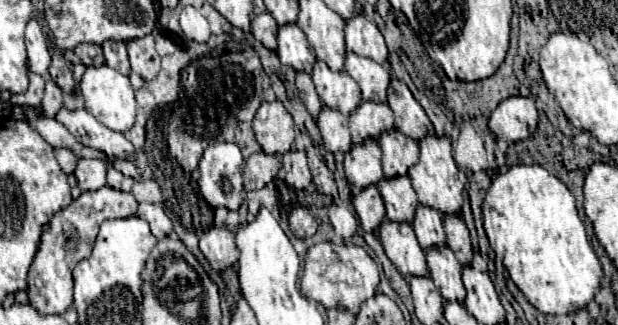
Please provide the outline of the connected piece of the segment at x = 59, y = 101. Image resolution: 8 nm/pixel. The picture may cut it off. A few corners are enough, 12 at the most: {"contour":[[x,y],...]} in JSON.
{"contour":[[46,83],[42,109],[48,117],[56,117],[64,107],[64,95],[58,85]]}

